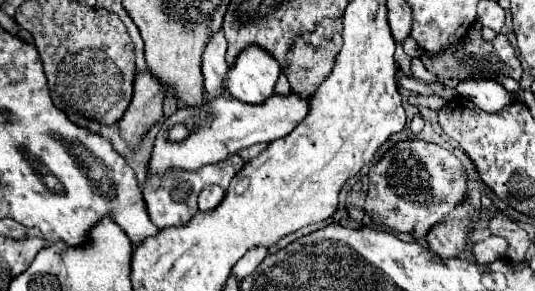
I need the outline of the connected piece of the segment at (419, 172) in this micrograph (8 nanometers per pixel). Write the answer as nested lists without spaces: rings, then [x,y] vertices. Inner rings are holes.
[[[404,140],[394,144],[378,164],[368,172],[370,188],[366,196],[366,214],[384,230],[412,234],[420,240],[428,230],[448,216],[448,212],[466,194],[466,170],[462,162],[446,148],[422,140]]]

